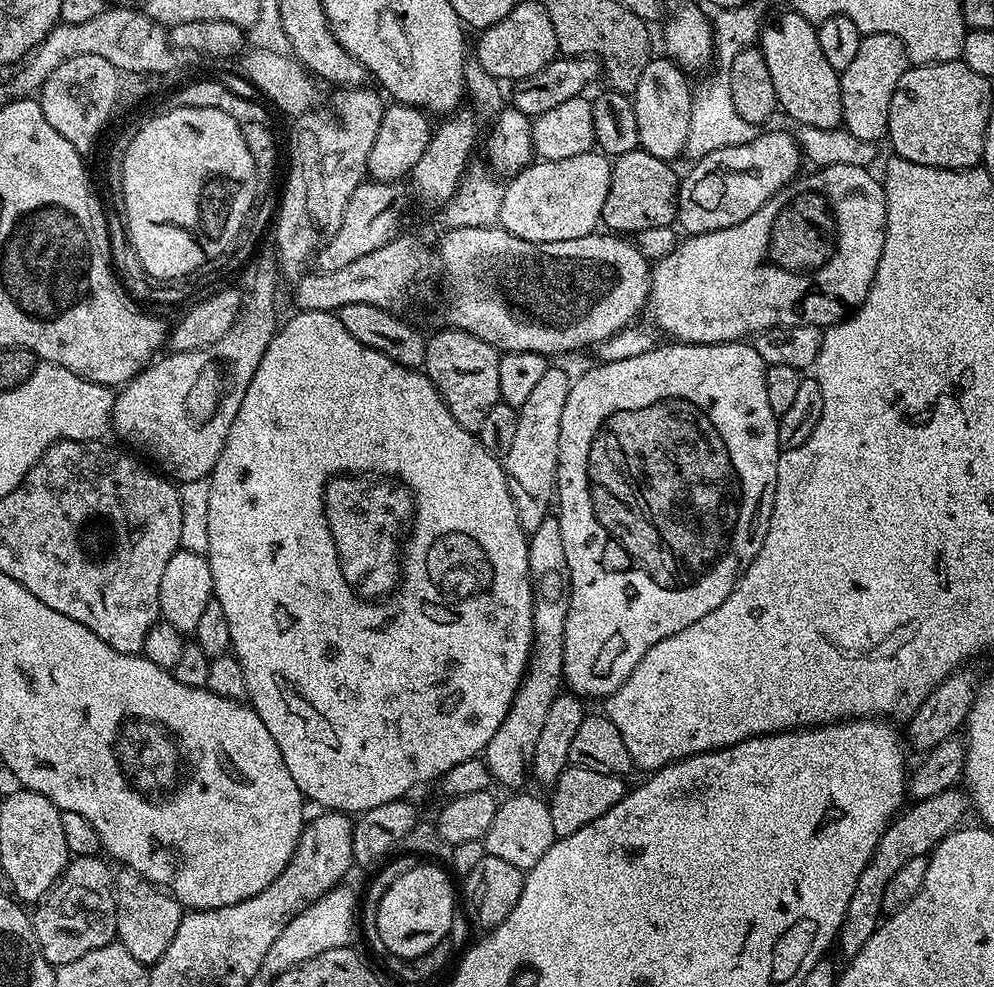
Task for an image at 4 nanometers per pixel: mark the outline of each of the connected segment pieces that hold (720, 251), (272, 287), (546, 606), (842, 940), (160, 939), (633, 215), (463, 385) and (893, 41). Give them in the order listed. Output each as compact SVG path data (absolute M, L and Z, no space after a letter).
M829 162L812 171L816 172L810 173L809 176L801 175L791 184L786 185L781 192L774 193L761 208L754 210L754 214L750 214L750 218L746 218L726 230L685 235L677 243L673 252L666 254L651 265L650 303L647 305L646 312L647 315L650 314L656 319L657 325L655 324L655 327L661 333L664 331L668 335L665 337L681 344L731 344L743 341L745 338L755 337L756 333L765 332L771 328L798 326L799 324L815 324L817 326L838 324L843 321L845 316L855 312L864 303L876 277L878 262L882 258L884 231L888 217L883 183L877 177L875 180L866 169L859 168L856 164Z
M272 250L258 256L252 268L256 277L248 292L246 288L244 307L226 334L217 336L215 342L205 348L189 352L169 351L168 356L161 355L115 393L111 422L114 432L116 428L126 443L141 448L149 456L149 461L157 460L159 471L173 481L211 477L212 467L218 462L218 454L226 442L226 434L230 434L230 426L234 426L234 414L238 414L238 406L242 406L242 398L246 398L246 386L250 386L250 378L254 378L254 370L258 370L258 362L262 362L266 346L270 346L276 336L276 276L281 275L278 257Z
M549 514L546 519L528 536L528 565L530 566L530 582L532 583L532 655L528 657L528 668L520 679L518 690L514 694L514 702L498 730L494 730L494 738L485 746L482 759L488 766L488 775L493 781L505 784L508 790L521 787L524 779L529 779L532 770L534 750L545 725L546 714L550 711L556 696L562 692L564 684L564 631L566 630L566 614L570 610L570 566L566 566L566 549L562 547L562 530L560 521Z
M950 788L942 794L934 794L934 798L915 801L911 805L913 808L905 807L888 825L882 838L878 838L878 846L874 846L874 854L870 858L866 870L862 870L862 874L858 874L858 886L854 886L850 906L846 906L846 914L842 918L838 948L840 944L840 952L844 958L856 956L858 950L862 950L862 946L866 946L870 934L874 934L880 927L882 890L886 886L886 882L890 882L890 878L894 878L894 874L898 870L902 870L902 866L906 862L910 862L910 858L928 856L936 845L941 844L947 838L963 821L960 819L964 816L964 804L966 808L965 793L956 788Z
M121 867L119 871L115 873L112 890L116 903L116 940L126 946L126 950L130 950L138 962L151 966L158 962L158 958L162 958L162 954L166 954L166 946L170 946L170 941L174 939L185 909L171 892L159 884L152 884L133 868Z
M643 150L615 157L612 160L610 190L600 215L603 227L616 234L635 234L650 230L650 226L672 224L676 220L676 199L681 181L672 167L669 161L654 158L654 154Z
M444 326L441 329L441 332L427 337L428 345L426 346L426 358L422 371L438 390L438 394L444 400L450 414L454 414L454 422L458 422L458 426L462 426L466 431L475 433L482 426L482 422L486 422L486 414L490 410L490 406L494 406L500 400L498 362L501 353L497 352L494 346L490 346L490 342L482 342L482 338L464 332L460 328Z
M870 32L861 35L860 45L858 46L858 54L854 57L854 62L850 62L850 66L846 66L846 70L840 73L840 101L842 102L842 128L848 131L856 140L865 140L866 143L872 144L875 140L883 141L888 134L888 123L890 122L890 98L894 98L894 90L898 86L898 78L902 78L904 71L910 66L910 61L906 50L902 46L902 42L894 34L878 34Z

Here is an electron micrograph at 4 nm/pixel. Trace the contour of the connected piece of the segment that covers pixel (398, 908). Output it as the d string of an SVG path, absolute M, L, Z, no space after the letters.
M417 862L412 870L395 878L382 894L382 900L377 906L376 926L389 957L413 960L449 939L448 931L452 928L456 908L458 912L458 892L452 889L453 877L445 872L436 864Z

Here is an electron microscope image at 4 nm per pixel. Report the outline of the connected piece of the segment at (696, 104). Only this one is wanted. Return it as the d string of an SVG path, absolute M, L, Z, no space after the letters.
M746 2L740 8L726 8L717 11L715 15L711 17L711 21L714 64L717 64L717 68L716 72L709 71L707 73L709 76L701 82L700 88L698 84L695 89L690 114L690 134L686 134L686 146L684 147L684 152L692 155L693 161L700 160L714 150L750 142L758 135L757 125L746 122L740 117L738 110L734 110L734 102L730 98L728 67L732 65L736 55L744 47L757 43L762 31L762 21L765 19L763 18L764 12L760 8L751 8L751 3Z

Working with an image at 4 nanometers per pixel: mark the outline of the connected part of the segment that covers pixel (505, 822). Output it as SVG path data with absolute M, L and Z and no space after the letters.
M524 791L508 794L505 800L503 797L497 803L494 822L490 822L490 830L486 830L483 838L487 855L502 858L502 862L510 862L510 866L521 870L533 868L538 858L542 858L542 854L546 854L546 850L550 850L550 846L558 838L554 834L554 822L550 822L547 799L539 800Z

